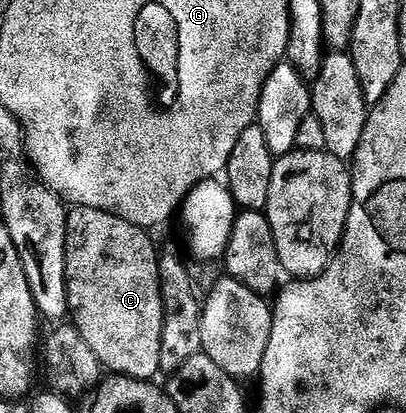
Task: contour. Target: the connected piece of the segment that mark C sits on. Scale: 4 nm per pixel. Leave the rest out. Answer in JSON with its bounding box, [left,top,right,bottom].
[65,205,163,381]

